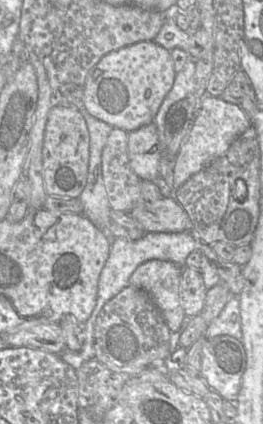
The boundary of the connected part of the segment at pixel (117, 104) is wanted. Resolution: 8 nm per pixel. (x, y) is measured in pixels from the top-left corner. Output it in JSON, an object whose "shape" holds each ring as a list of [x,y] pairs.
{"shape":[[[140,41],[112,51],[99,60],[87,75],[83,104],[95,118],[131,132],[154,123],[175,76],[170,51],[154,41]]]}

